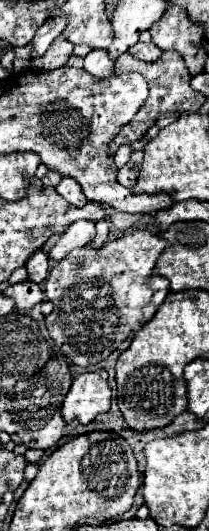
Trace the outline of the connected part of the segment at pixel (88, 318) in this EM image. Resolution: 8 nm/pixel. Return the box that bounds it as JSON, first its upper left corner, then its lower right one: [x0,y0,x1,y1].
[44,230,168,368]

